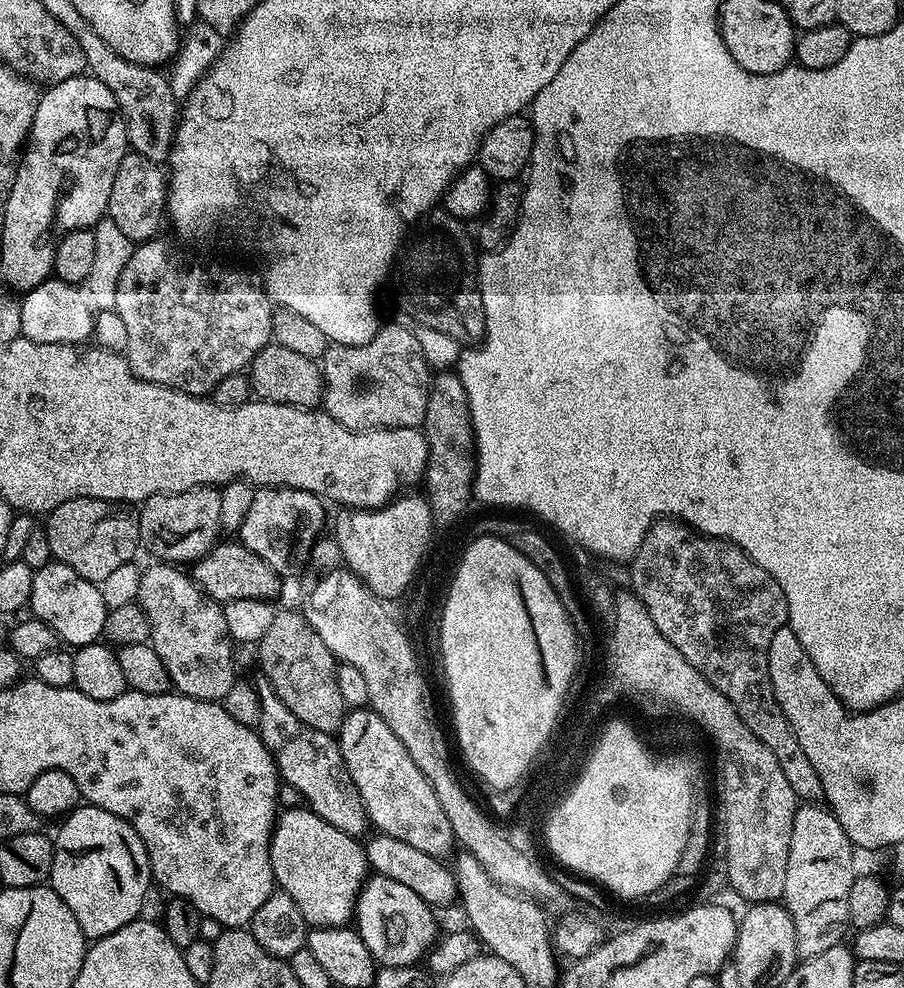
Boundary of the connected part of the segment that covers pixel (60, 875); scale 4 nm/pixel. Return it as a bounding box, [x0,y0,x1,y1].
[50,803,153,942]

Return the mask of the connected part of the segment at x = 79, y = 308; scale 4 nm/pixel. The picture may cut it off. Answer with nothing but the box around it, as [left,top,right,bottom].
[20,278,94,344]

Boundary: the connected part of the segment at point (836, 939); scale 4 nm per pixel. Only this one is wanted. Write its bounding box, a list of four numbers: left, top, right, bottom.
[782,802,858,957]

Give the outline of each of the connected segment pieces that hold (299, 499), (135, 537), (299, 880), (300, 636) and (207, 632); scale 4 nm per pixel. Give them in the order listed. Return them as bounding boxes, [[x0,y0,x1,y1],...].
[[238,486,324,574],[46,496,140,586],[268,806,370,928],[258,611,346,733],[138,562,238,702]]

